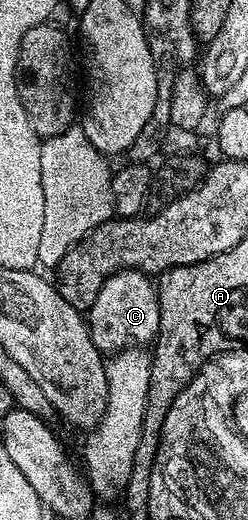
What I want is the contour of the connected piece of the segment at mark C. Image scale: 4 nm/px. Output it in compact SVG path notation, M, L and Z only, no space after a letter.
M121 270L102 285L86 316L93 343L103 354L149 345L158 335L160 314L153 281L142 271Z

